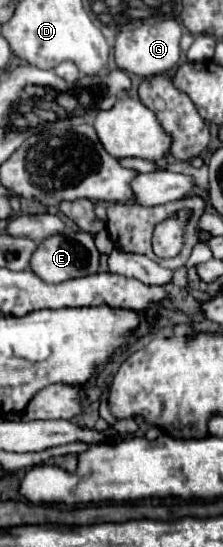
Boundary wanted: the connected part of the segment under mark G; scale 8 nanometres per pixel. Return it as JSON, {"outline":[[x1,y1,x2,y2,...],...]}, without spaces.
{"outline":[[165,19,161,23,155,25,141,25,135,31,127,31,127,33,119,33,117,41,115,41,115,61,117,67,141,77,153,77,153,75,161,75,169,69,173,69,179,63,181,57,181,41,183,29,175,19]]}

